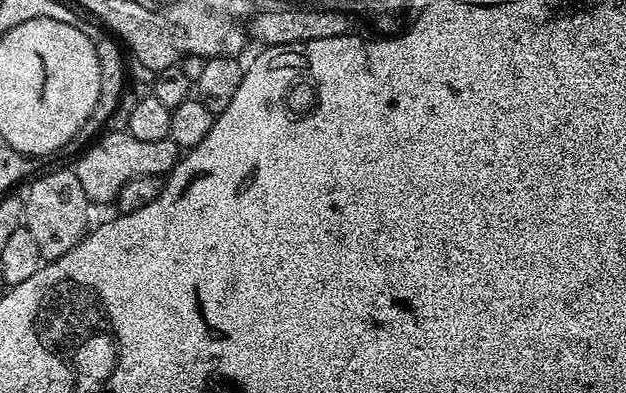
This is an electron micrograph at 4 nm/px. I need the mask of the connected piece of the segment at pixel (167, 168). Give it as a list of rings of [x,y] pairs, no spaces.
[[[125,130],[109,132],[99,135],[85,149],[87,152],[79,158],[78,165],[73,165],[72,168],[76,178],[80,178],[80,186],[84,186],[84,194],[95,205],[106,204],[109,200],[110,203],[117,201],[124,182],[132,182],[132,178],[165,177],[178,165],[180,149],[178,143],[172,139],[167,138],[160,142],[140,142],[140,138],[132,138]]]

